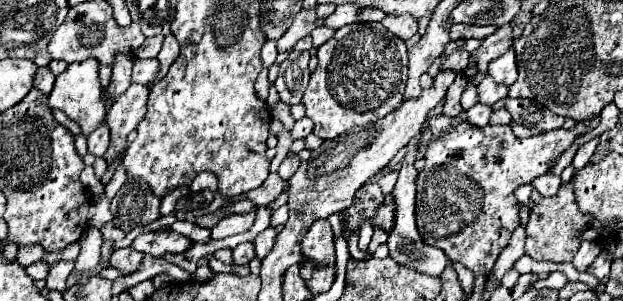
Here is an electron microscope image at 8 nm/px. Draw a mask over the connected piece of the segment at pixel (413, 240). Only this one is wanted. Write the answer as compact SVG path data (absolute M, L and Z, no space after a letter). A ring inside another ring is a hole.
M411 139L409 141L409 151L403 159L403 165L399 169L399 179L395 183L395 189L393 189L393 199L395 199L395 221L393 221L393 229L389 233L389 239L387 239L387 245L389 245L389 257L393 261L397 261L399 265L407 265L409 269L417 269L417 273L427 273L431 277L439 277L445 267L449 265L449 259L445 257L445 253L433 245L427 245L417 227L415 227L415 179L417 179L417 169L413 167L413 161L415 161L415 153L417 153L417 141L419 139Z

